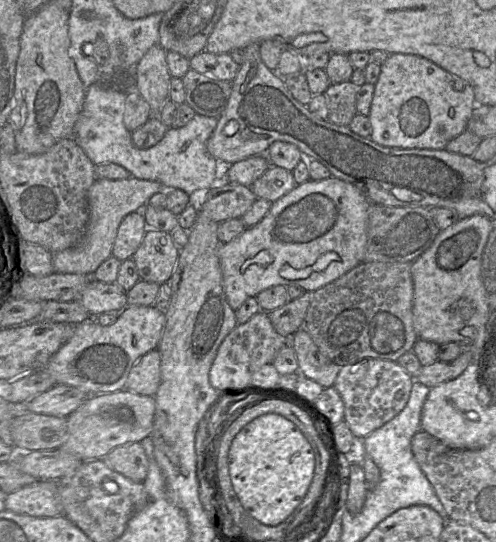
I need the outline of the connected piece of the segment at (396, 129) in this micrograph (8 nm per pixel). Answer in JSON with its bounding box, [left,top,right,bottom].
[368,53,476,149]

